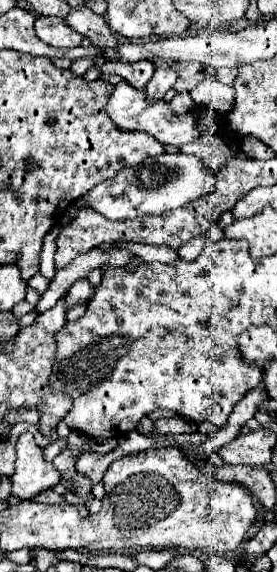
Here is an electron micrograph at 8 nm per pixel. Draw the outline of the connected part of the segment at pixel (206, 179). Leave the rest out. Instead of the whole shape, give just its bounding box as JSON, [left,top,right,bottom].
[84,152,216,220]

